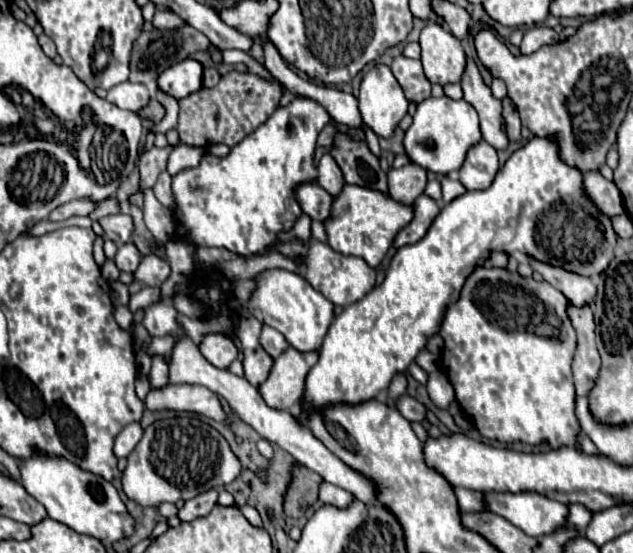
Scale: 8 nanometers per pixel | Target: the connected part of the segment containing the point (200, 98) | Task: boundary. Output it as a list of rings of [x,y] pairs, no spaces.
[[[229,71],[221,77],[219,85],[213,89],[201,89],[195,95],[179,99],[179,143],[205,147],[215,143],[225,143],[235,147],[247,135],[251,135],[259,125],[263,125],[269,115],[279,107],[283,95],[283,85],[275,79],[263,79],[249,71]]]

